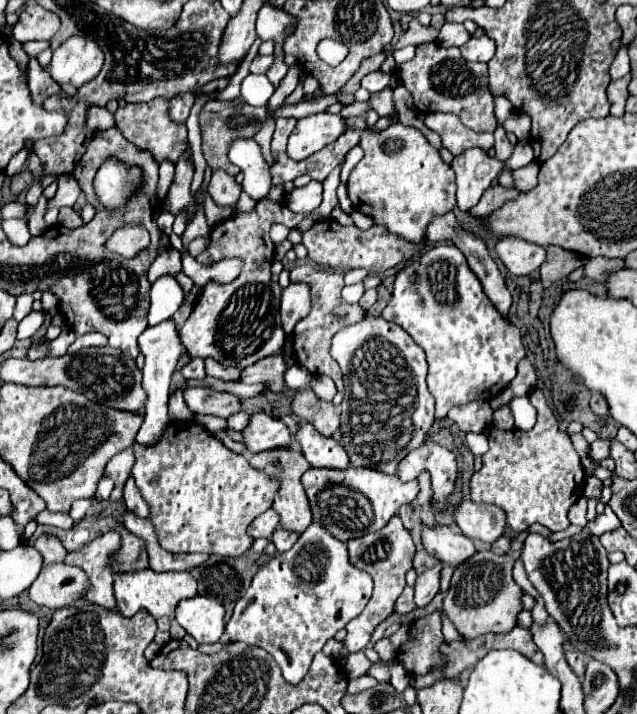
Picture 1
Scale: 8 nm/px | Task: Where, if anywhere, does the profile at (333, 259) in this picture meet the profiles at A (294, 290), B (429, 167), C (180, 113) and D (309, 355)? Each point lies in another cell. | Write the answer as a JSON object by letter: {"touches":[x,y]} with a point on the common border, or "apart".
{"A":"apart","B":{"touches":[398,236]},"C":"apart","D":{"touches":[325,267]}}

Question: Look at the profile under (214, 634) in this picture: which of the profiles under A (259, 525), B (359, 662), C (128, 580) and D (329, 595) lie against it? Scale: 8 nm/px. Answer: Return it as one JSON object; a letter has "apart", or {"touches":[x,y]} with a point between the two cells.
{"A":"apart","B":"apart","C":{"touches":[180,601]},"D":{"touches":[225,626]}}

